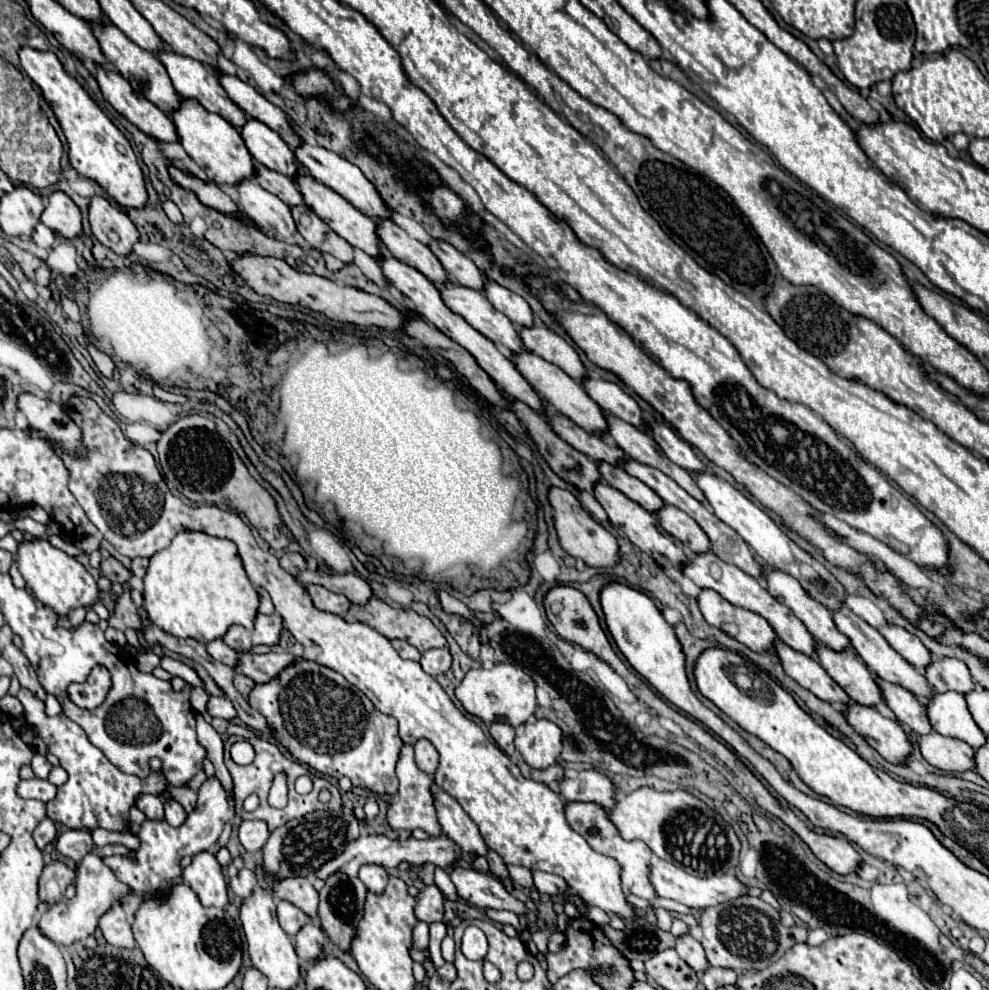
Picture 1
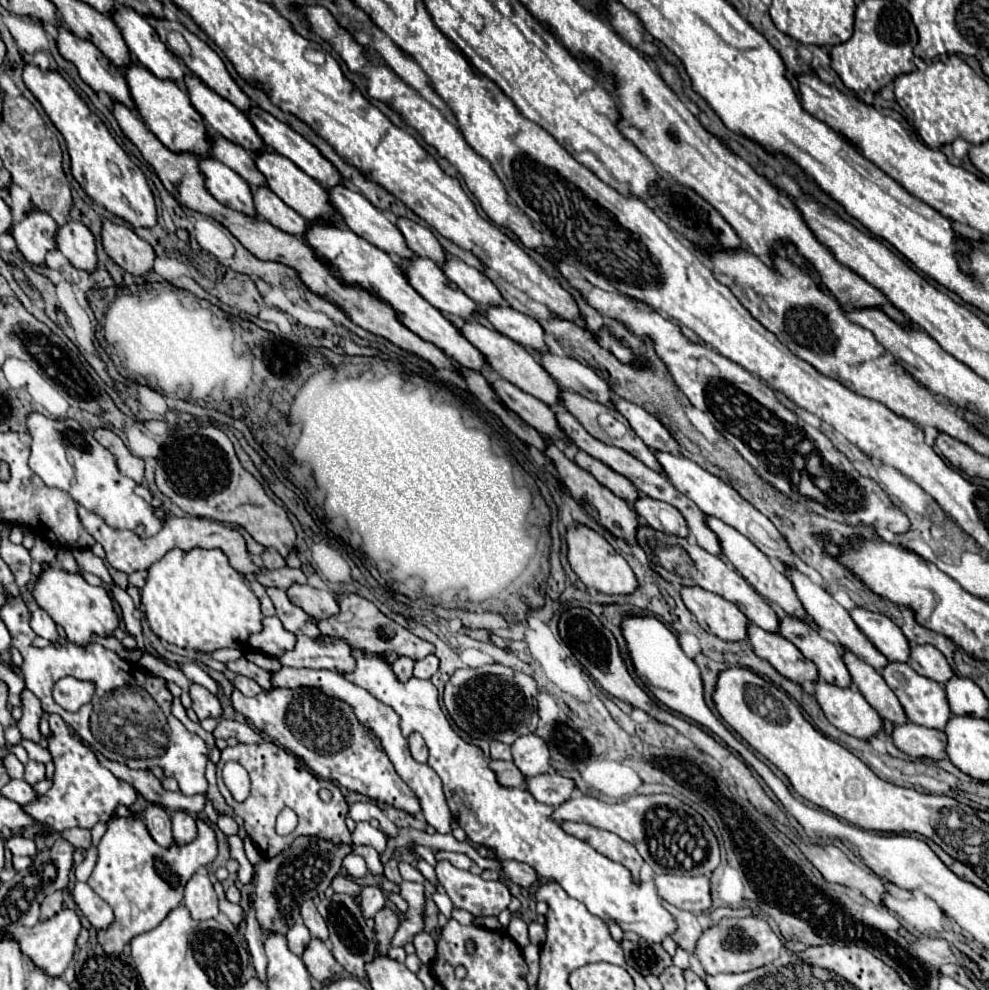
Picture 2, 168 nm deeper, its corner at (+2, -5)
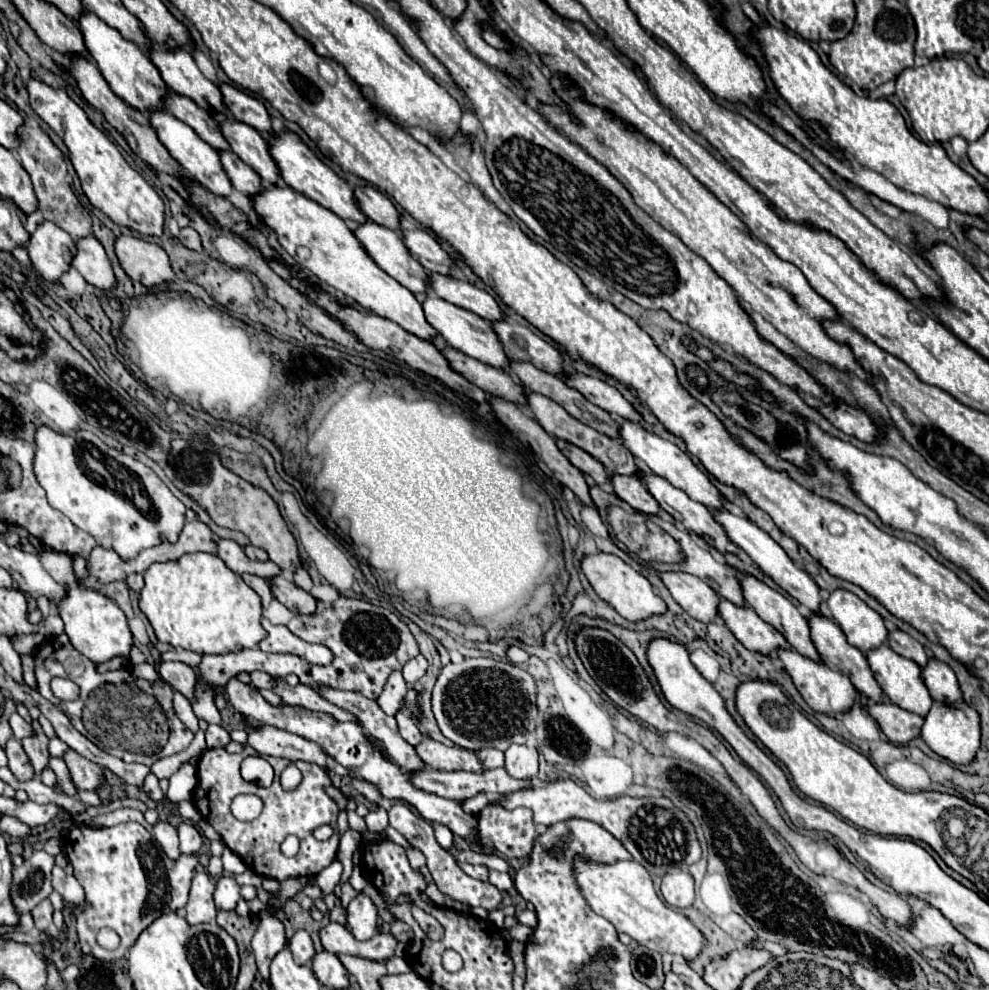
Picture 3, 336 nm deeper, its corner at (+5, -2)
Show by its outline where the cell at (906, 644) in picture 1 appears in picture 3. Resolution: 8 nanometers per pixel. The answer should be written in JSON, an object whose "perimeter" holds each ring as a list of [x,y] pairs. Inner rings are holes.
{"perimeter":[[[844,589],[834,591],[828,599],[828,609],[832,619],[836,619],[844,631],[848,643],[856,649],[866,653],[888,643],[888,629],[884,619],[854,593]]]}

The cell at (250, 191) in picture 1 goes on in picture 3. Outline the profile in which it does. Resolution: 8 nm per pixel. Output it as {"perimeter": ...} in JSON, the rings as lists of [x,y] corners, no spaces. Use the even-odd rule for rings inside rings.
{"perimeter":[[[154,111],[154,113],[150,113],[150,121],[152,121],[154,129],[158,131],[160,143],[182,165],[182,169],[186,171],[186,175],[190,175],[192,179],[198,179],[198,183],[202,183],[202,187],[206,187],[208,191],[214,191],[214,195],[226,195],[226,197],[230,197],[232,183],[230,183],[230,177],[226,175],[226,171],[222,167],[220,153],[216,149],[212,149],[208,143],[204,143],[194,133],[192,127],[188,127],[186,123],[182,123],[180,119],[176,119],[174,115],[170,115],[166,111]]]}

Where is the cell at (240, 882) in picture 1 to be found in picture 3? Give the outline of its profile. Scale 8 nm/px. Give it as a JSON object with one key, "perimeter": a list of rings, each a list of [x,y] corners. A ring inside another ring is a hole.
{"perimeter":[[[220,877],[216,883],[214,901],[218,909],[234,909],[240,899],[240,887],[232,877]]]}

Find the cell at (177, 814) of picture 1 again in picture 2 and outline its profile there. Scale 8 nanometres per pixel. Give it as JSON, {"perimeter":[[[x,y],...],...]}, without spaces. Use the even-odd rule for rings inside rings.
{"perimeter":[[[175,812],[173,814],[173,834],[177,844],[189,844],[197,838],[197,824],[187,812]]]}

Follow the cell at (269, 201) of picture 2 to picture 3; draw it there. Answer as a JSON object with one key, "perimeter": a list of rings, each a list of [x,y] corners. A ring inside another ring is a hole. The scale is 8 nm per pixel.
{"perimeter":[[[224,151],[224,153],[220,153],[220,159],[222,159],[224,171],[228,173],[234,189],[244,193],[246,197],[254,195],[254,191],[262,191],[262,181],[258,177],[258,173],[252,167],[248,167],[236,153]]]}

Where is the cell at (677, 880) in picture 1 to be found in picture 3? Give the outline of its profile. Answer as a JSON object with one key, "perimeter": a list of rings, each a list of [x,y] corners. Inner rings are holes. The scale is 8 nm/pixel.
{"perimeter":[[[672,871],[664,875],[660,891],[672,907],[692,907],[696,897],[694,879],[686,871]]]}

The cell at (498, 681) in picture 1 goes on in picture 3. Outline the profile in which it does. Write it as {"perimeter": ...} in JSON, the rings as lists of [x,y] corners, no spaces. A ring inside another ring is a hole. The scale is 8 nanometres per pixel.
{"perimeter":[[[464,659],[462,663],[448,663],[432,691],[432,711],[440,725],[440,731],[454,741],[458,747],[480,751],[484,747],[496,747],[500,751],[506,751],[512,743],[526,743],[530,733],[536,729],[538,719],[538,707],[536,707],[536,683],[530,673],[524,669],[496,659]]]}

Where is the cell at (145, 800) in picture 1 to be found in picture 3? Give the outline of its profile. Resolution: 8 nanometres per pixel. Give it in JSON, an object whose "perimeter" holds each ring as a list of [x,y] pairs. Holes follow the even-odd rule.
{"perimeter":[[[158,821],[152,827],[152,835],[156,837],[156,841],[162,845],[164,853],[170,859],[178,859],[180,849],[178,849],[178,833],[176,833],[174,825],[170,825],[168,821]]]}

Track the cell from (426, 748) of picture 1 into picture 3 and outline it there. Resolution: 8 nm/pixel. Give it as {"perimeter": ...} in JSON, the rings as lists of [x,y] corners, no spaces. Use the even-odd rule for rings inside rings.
{"perimeter":[[[398,711],[396,713],[396,721],[398,721],[398,727],[400,727],[400,735],[404,737],[404,741],[408,741],[412,747],[416,747],[424,735],[420,733],[420,729],[416,727],[416,723],[404,713],[404,711]]]}

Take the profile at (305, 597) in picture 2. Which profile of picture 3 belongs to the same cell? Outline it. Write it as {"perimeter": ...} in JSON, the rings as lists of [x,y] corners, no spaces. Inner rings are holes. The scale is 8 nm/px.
{"perimeter":[[[282,575],[272,579],[272,593],[282,605],[286,605],[294,613],[312,615],[316,611],[318,601],[308,591],[304,591],[294,581],[290,581],[290,579],[282,577]]]}

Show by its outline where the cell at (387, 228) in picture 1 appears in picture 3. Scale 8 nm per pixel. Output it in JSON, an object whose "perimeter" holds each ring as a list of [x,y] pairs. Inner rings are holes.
{"perimeter":[[[286,131],[286,133],[276,133],[274,143],[270,145],[270,153],[280,169],[282,179],[296,189],[298,193],[314,199],[318,205],[334,211],[338,217],[342,217],[344,221],[352,221],[352,223],[362,223],[362,219],[366,219],[366,215],[362,215],[362,211],[358,211],[358,203],[354,203],[354,191],[352,187],[340,179],[330,167],[326,167],[300,139],[296,133]]]}

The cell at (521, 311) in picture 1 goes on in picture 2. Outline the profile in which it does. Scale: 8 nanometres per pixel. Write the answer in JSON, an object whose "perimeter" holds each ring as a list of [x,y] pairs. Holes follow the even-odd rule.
{"perimeter":[[[449,256],[449,258],[445,258],[443,264],[439,264],[439,268],[443,270],[445,278],[451,284],[455,284],[463,294],[467,294],[479,306],[481,306],[481,302],[501,302],[501,304],[505,304],[499,290],[495,288],[495,284],[487,276],[483,276],[477,268],[467,266],[463,260],[459,260],[455,256]]]}

